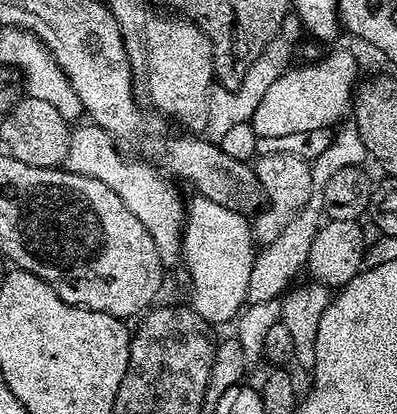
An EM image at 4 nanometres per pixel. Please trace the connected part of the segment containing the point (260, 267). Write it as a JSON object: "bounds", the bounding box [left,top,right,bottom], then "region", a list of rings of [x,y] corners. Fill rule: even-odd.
{"bounds":[246,122,369,304],"region":[[[344,122],[335,129],[330,146],[327,147],[322,154],[319,154],[316,160],[311,161],[312,166],[312,197],[308,199],[308,204],[294,218],[294,222],[290,222],[290,226],[286,226],[286,230],[282,230],[282,234],[278,234],[278,238],[274,238],[274,242],[270,242],[263,249],[264,252],[255,257],[252,261],[252,269],[250,270],[250,286],[246,289],[246,298],[248,304],[261,304],[262,302],[270,302],[271,300],[280,300],[293,287],[296,275],[308,263],[308,255],[310,254],[310,246],[314,246],[314,238],[322,223],[322,213],[324,210],[324,187],[326,181],[330,179],[338,170],[342,170],[346,166],[361,167],[365,161],[369,159],[366,150],[366,142],[362,142],[362,134],[358,134],[358,126],[355,122]]]}

